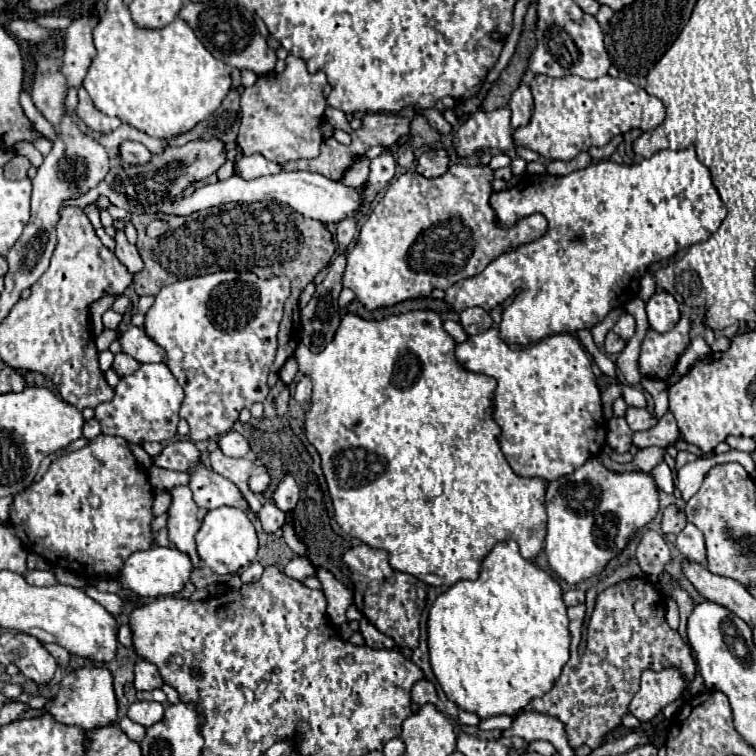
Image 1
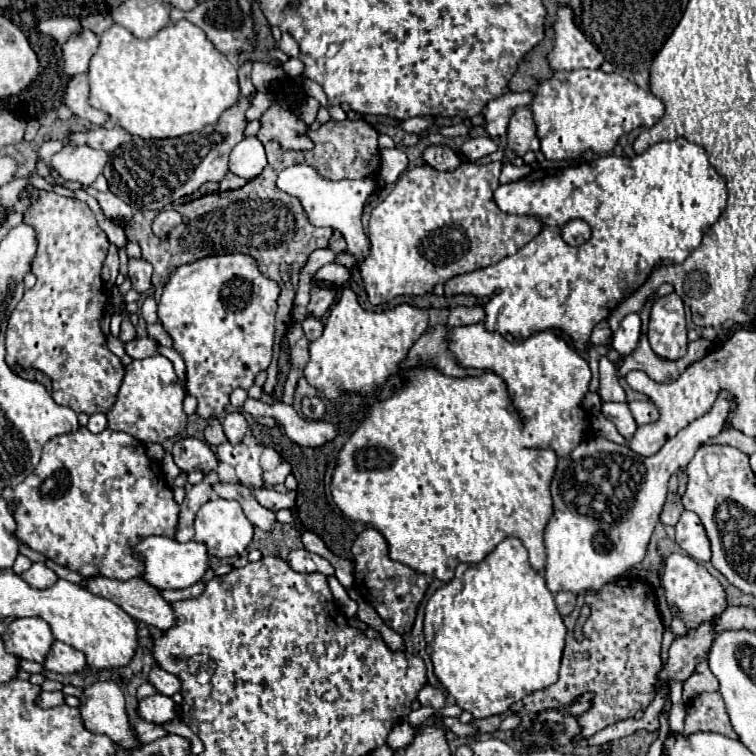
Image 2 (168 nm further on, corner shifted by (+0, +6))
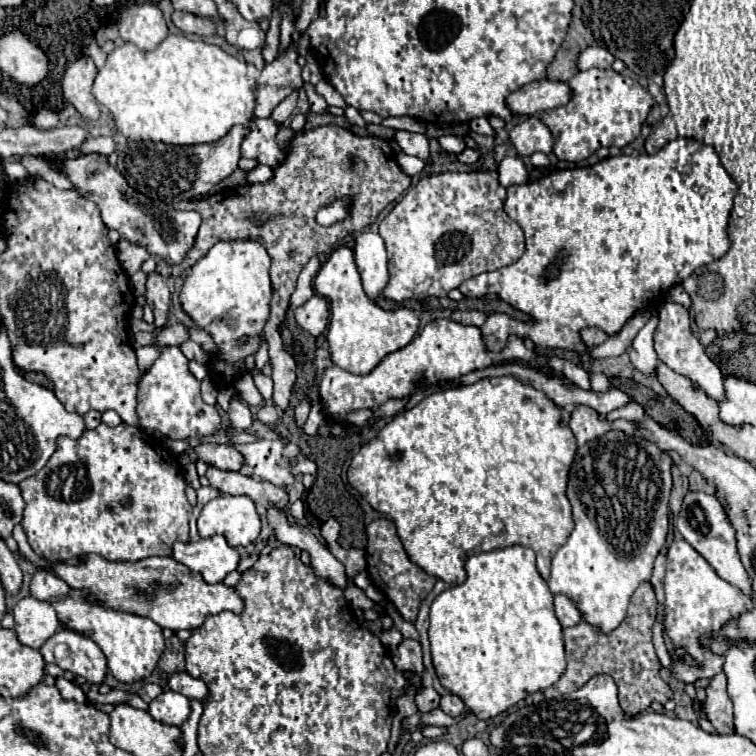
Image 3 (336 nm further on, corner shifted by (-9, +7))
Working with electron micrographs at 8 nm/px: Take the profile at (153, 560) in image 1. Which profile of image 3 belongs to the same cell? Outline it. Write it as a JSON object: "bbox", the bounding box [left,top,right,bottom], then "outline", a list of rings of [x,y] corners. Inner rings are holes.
{"bbox":[172,534,240,584],"outline":[[[222,534],[198,542],[176,542],[172,556],[190,570],[200,572],[210,584],[222,582],[226,574],[236,570],[240,564],[238,550],[232,548]]]}

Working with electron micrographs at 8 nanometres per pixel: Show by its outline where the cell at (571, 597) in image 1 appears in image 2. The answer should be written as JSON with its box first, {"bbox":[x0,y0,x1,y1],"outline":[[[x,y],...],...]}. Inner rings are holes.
{"bbox":[555,591,577,615],"outline":[[[559,591],[555,595],[555,603],[557,603],[559,613],[561,615],[569,615],[573,611],[573,607],[575,607],[575,599],[577,599],[575,593],[571,593],[571,591]]]}

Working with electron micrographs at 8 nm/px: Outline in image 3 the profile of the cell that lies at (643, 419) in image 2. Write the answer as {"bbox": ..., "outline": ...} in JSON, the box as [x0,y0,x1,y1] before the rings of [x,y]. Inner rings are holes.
{"bbox":[606,402,646,422],"outline":[[[628,402],[626,406],[616,408],[614,412],[610,412],[610,414],[606,416],[606,420],[608,420],[608,422],[614,422],[614,420],[618,420],[618,418],[624,418],[624,420],[642,420],[644,416],[646,416],[646,414],[644,414],[644,408],[642,408],[640,404]]]}

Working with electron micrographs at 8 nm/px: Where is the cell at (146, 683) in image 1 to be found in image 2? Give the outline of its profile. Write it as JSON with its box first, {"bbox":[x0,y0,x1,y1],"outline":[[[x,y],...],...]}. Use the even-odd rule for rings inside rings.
{"bbox":[147,665,181,697],"outline":[[[153,665],[153,667],[151,667],[147,681],[149,681],[151,685],[155,685],[159,693],[163,693],[163,695],[169,695],[169,697],[181,689],[181,683],[179,683],[179,679],[177,679],[175,675],[171,675],[171,673],[163,671],[159,665]]]}

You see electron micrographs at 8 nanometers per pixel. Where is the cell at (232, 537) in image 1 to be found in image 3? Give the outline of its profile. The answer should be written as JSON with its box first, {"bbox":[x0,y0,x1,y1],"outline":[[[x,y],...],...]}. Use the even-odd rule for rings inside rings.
{"bbox":[198,496,260,546],"outline":[[[218,496],[210,500],[198,518],[202,538],[224,534],[230,546],[248,546],[260,534],[260,518],[248,496]]]}

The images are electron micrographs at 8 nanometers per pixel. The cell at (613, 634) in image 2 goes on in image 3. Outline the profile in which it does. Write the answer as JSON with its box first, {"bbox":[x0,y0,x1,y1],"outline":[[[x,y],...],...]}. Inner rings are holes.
{"bbox":[544,582,672,712],"outline":[[[642,582],[630,598],[628,614],[624,622],[610,632],[610,636],[600,636],[598,628],[590,628],[590,624],[580,622],[578,626],[564,630],[564,646],[566,646],[566,672],[562,678],[544,694],[548,698],[558,694],[568,694],[572,688],[580,688],[596,674],[610,674],[618,686],[618,698],[624,712],[646,712],[652,702],[664,704],[672,698],[672,690],[660,678],[660,660],[652,646],[652,626],[656,622],[658,600],[654,596],[654,588],[650,582]]]}

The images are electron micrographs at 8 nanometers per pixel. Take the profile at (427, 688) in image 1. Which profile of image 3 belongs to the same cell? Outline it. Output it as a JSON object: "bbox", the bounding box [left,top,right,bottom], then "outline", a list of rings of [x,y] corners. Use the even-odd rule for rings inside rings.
{"bbox":[440,694,466,718],"outline":[[[446,694],[446,696],[442,696],[442,700],[440,700],[440,708],[442,708],[448,716],[452,716],[452,718],[458,718],[460,714],[466,712],[464,702],[462,702],[456,694]]]}

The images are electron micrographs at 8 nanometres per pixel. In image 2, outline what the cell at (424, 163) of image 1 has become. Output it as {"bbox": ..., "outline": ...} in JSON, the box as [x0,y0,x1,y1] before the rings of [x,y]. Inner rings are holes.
{"bbox":[423,145,461,171],"outline":[[[447,145],[427,147],[423,151],[423,161],[437,171],[453,171],[457,165],[461,165],[461,157]]]}

